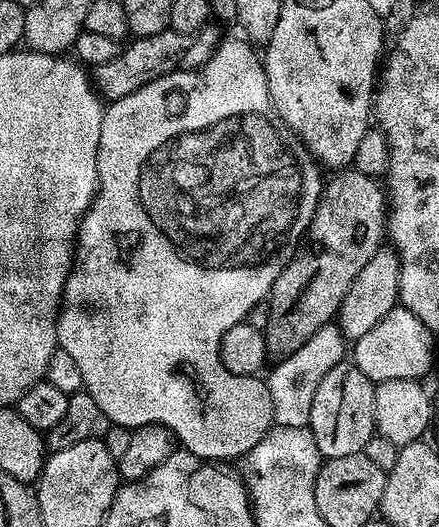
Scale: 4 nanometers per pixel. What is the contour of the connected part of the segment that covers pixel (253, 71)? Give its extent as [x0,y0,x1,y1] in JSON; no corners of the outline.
[57,40,325,461]

